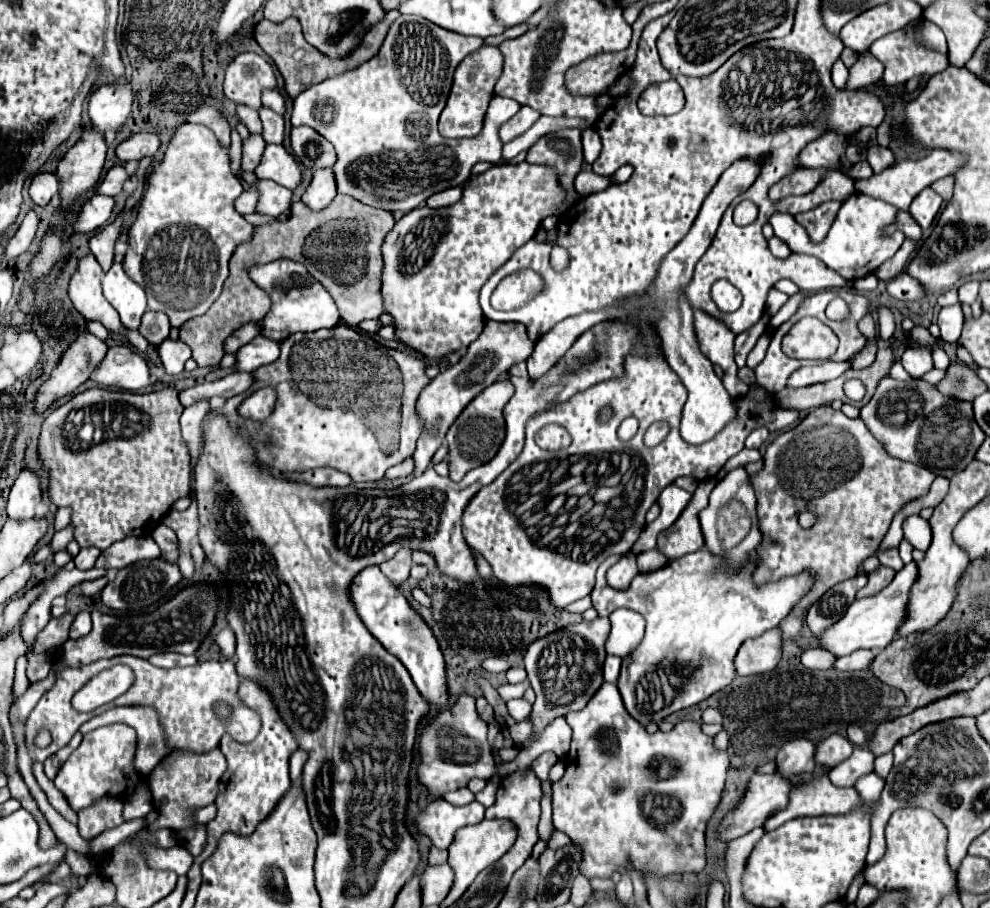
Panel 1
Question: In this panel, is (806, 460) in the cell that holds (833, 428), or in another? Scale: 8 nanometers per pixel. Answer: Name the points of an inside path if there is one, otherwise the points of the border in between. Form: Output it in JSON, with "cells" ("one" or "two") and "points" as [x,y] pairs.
{"cells":"one","points":[[823,447]]}

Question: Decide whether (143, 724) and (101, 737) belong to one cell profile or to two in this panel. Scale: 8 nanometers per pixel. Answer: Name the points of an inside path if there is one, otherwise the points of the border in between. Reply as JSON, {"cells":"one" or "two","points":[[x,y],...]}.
{"cells":"two","points":[[83,735],[96,730],[96,728],[109,726],[110,724],[124,723],[131,726],[137,732],[135,767],[146,778]]}

